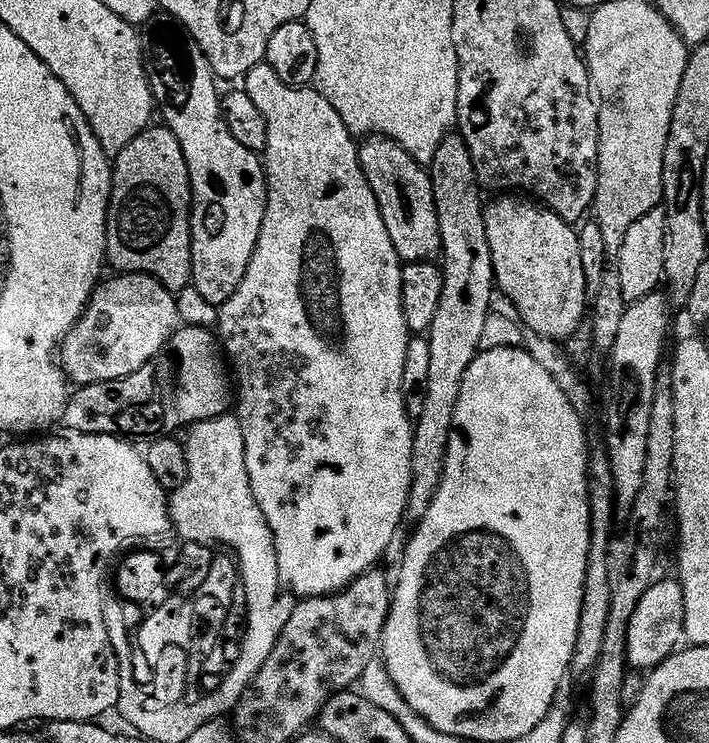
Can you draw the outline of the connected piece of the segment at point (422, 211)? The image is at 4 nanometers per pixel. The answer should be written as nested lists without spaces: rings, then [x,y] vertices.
[[[387,138],[365,139],[359,149],[360,169],[363,170],[368,185],[374,190],[382,222],[386,222],[390,242],[394,242],[394,250],[400,255],[401,261],[409,264],[435,261],[441,251],[431,175],[417,164],[401,144]]]

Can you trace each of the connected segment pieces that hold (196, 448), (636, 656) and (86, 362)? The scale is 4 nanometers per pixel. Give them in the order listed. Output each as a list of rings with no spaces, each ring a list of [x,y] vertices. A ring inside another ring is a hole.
[[[234,414],[216,416],[213,420],[191,425],[188,433],[188,475],[184,477],[184,485],[169,497],[169,521],[173,531],[180,534],[181,541],[199,544],[229,541],[236,545],[243,582],[246,582],[245,606],[251,625],[250,630],[240,632],[243,641],[235,658],[238,672],[251,678],[266,666],[266,658],[270,658],[278,638],[282,638],[282,630],[286,630],[286,622],[290,622],[293,605],[284,604],[280,597],[278,554],[270,526],[250,490],[240,419]]]
[[[657,579],[642,594],[634,618],[630,618],[630,630],[626,638],[628,662],[636,670],[653,670],[681,647],[684,634],[684,591],[679,579]]]
[[[143,274],[113,277],[113,280],[105,279],[92,293],[88,309],[80,315],[80,321],[68,331],[58,349],[58,363],[73,385],[122,379],[146,366],[167,340],[177,335],[180,324],[177,297],[160,281]]]

